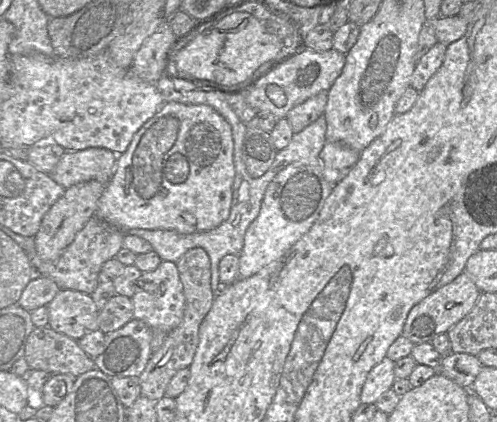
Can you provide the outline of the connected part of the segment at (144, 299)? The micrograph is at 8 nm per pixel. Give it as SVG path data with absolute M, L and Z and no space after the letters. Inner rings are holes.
M162 260L155 270L142 272L137 282L137 291L131 300L134 305L134 318L143 321L152 330L170 333L177 328L184 316L185 296L176 264Z

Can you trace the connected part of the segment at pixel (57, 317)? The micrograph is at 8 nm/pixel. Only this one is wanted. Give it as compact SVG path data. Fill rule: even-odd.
M60 289L47 305L48 326L75 340L99 329L99 309L92 297L80 291Z

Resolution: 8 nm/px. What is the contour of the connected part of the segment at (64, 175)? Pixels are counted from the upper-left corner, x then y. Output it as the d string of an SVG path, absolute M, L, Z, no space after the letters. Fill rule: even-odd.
M105 148L65 151L56 167L48 174L65 189L91 180L107 185L115 173L117 156Z

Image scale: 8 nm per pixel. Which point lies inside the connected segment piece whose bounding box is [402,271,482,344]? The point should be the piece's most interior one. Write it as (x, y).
(439, 311)

